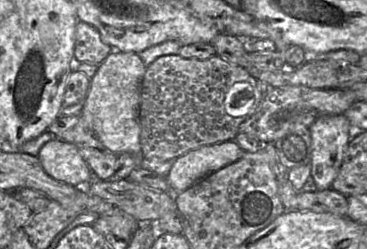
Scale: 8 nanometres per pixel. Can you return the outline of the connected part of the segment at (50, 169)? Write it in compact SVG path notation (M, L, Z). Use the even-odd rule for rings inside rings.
M54 138L42 146L37 157L44 171L55 180L77 188L89 184L92 170L75 144Z

